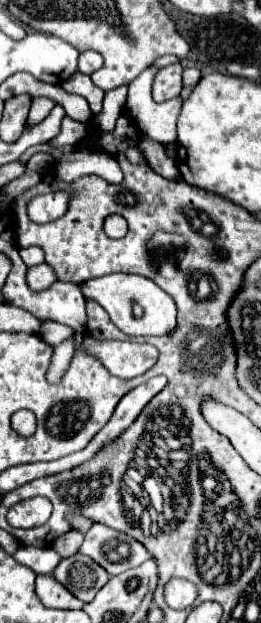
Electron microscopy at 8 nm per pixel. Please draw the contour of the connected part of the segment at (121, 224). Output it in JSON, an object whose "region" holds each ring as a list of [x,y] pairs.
{"region":[[[109,215],[105,219],[105,233],[109,237],[123,237],[127,233],[127,221],[121,215]]]}

